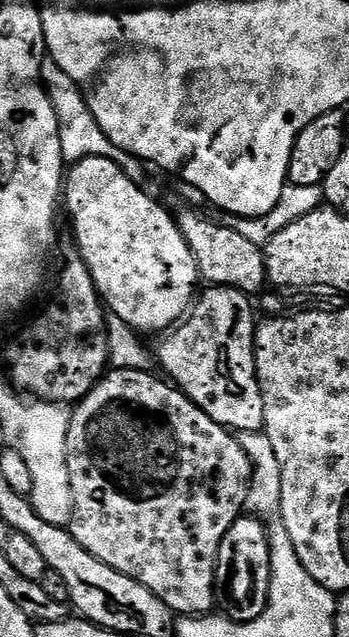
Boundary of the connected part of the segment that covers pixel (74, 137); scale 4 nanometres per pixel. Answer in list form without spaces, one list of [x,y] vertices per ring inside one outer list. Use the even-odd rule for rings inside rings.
[[[50,61],[46,65],[43,71],[43,82],[48,89],[51,104],[55,108],[55,116],[59,120],[59,140],[66,163],[81,162],[85,158],[111,160],[115,164],[119,164],[119,168],[123,168],[125,175],[133,182],[144,183],[146,163],[142,162],[140,158],[134,158],[133,155],[123,152],[115,144],[111,144],[111,140],[107,140],[103,128],[99,128],[99,124],[95,120],[87,100],[82,96],[80,88],[75,84],[75,80],[71,80],[71,76],[67,76],[67,72],[63,72],[63,68],[59,68],[59,64]]]

